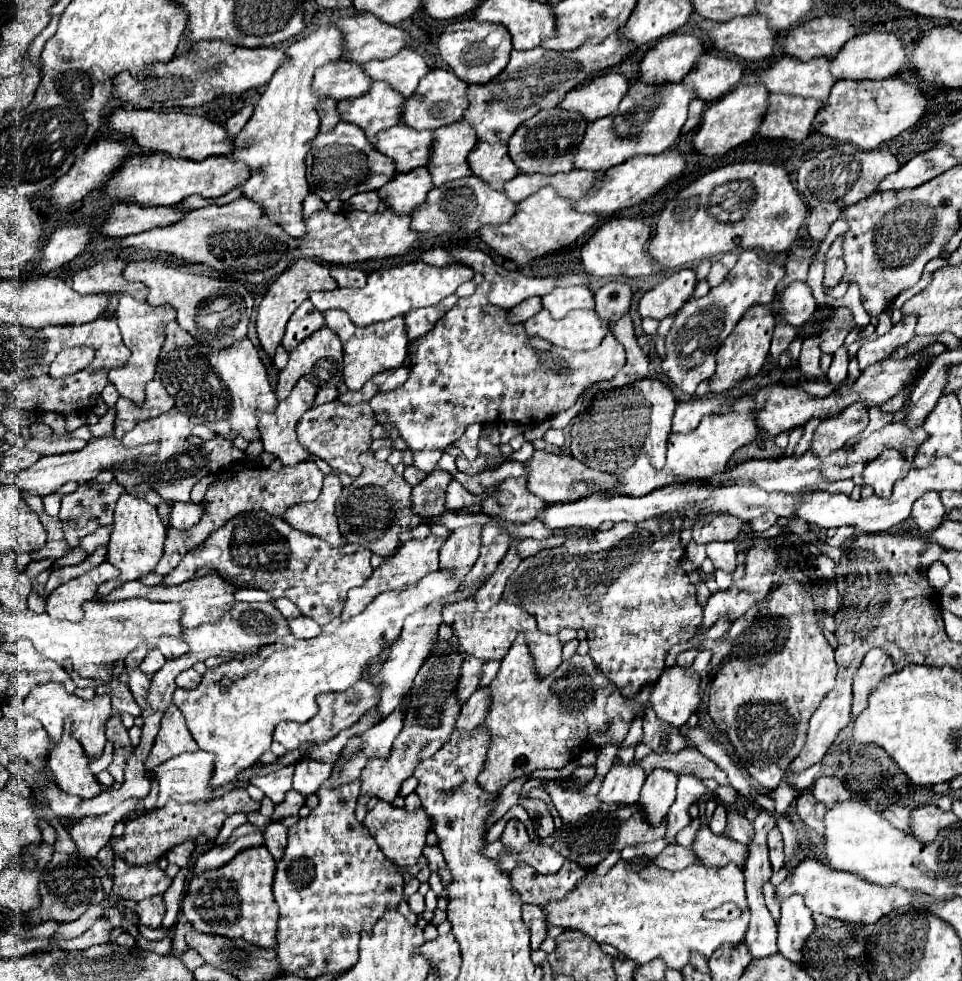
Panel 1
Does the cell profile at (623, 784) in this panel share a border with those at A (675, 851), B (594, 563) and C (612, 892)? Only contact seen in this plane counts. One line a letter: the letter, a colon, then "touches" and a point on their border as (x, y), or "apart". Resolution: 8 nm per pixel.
A: apart
B: apart
C: apart

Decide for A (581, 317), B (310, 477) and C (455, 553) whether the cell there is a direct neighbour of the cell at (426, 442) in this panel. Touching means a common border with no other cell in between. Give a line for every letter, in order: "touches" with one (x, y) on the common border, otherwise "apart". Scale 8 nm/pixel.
A: touches (560, 346)
B: apart
C: apart

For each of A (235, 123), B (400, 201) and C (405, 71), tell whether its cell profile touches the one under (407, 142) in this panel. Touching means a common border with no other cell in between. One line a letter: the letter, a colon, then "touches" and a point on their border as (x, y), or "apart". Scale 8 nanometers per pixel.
A: apart
B: touches (411, 169)
C: apart

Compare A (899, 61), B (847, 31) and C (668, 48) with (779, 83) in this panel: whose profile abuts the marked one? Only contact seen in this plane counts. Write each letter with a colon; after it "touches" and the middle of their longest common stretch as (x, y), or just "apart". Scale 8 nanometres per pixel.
A: touches (830, 70)
B: touches (802, 60)
C: apart

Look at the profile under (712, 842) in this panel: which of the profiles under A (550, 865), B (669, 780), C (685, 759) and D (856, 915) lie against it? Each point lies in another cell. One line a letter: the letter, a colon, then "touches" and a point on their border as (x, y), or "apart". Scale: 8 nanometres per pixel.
A: apart
B: apart
C: apart
D: apart

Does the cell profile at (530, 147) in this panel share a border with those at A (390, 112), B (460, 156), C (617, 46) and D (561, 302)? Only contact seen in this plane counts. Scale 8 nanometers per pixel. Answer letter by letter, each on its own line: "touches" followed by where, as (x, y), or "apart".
A: apart
B: apart
C: touches (530, 118)
D: apart

